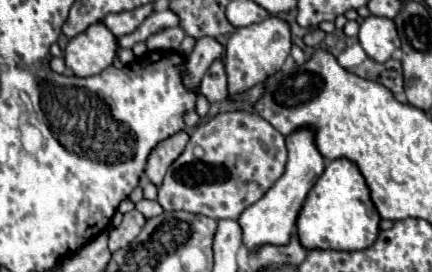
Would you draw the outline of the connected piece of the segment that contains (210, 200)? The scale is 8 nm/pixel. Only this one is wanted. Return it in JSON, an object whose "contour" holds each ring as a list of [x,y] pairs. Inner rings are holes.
{"contour":[[[254,112],[218,114],[196,128],[196,132],[190,136],[186,150],[168,168],[166,178],[158,188],[158,202],[162,204],[164,210],[184,210],[192,214],[204,214],[216,220],[222,218],[238,220],[240,212],[244,212],[244,208],[260,200],[260,196],[264,196],[264,192],[268,192],[268,188],[272,188],[272,184],[284,174],[286,158],[288,150],[284,136],[258,114]]]}

